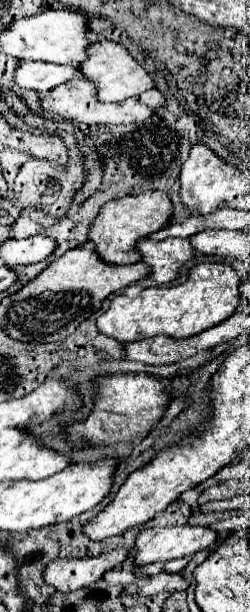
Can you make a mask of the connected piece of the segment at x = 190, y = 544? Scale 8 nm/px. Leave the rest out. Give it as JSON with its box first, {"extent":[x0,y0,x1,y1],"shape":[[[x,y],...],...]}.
{"extent":[135,527,215,565],"shape":[[[153,527],[143,529],[135,541],[135,565],[147,565],[157,561],[171,561],[179,557],[191,557],[193,553],[213,545],[215,531],[207,527]]]}

